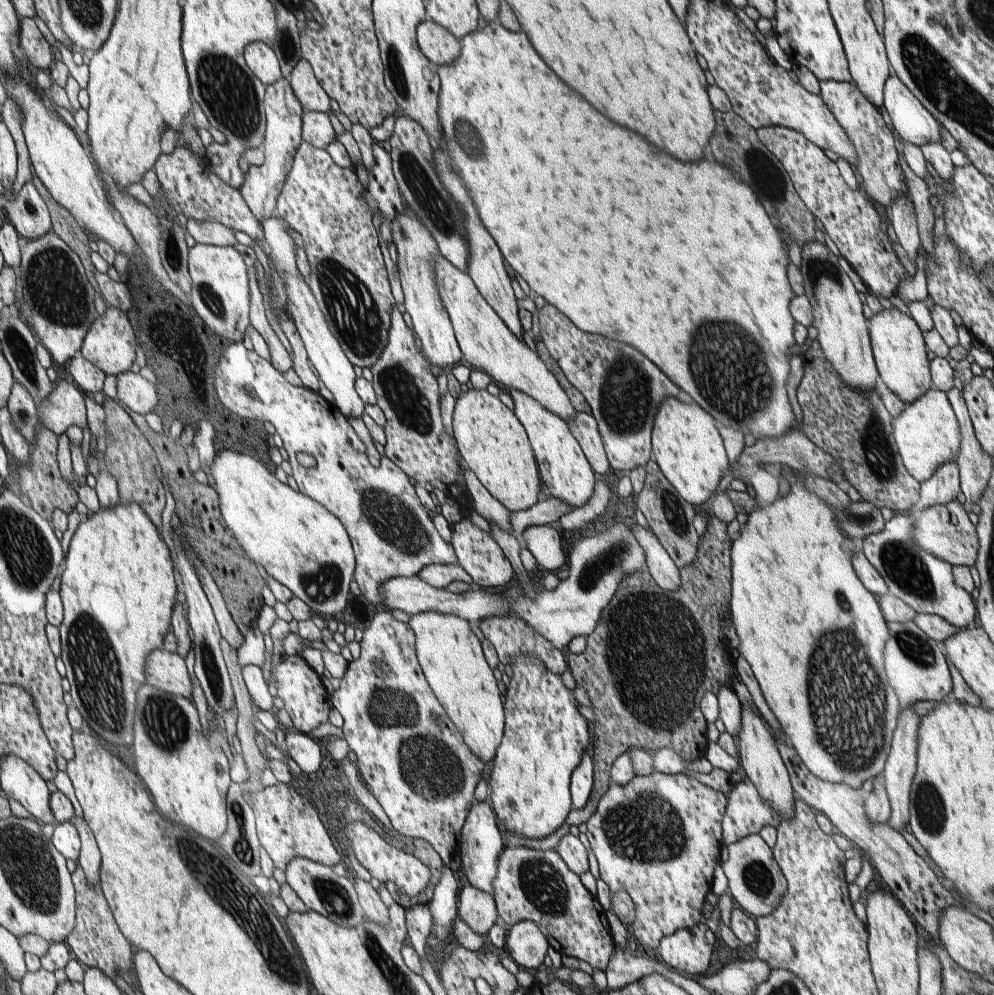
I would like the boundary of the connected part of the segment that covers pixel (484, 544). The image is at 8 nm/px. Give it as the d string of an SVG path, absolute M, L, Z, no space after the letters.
M466 520L453 524L451 528L451 545L454 552L457 553L459 566L462 566L470 574L470 578L472 578L472 581L479 588L500 588L500 586L506 586L512 580L514 570L508 558L506 558L504 552L500 549L500 546L494 541L494 538Z

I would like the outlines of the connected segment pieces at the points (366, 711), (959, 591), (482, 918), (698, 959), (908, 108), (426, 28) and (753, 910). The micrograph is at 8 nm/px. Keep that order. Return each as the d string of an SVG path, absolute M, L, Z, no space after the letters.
M390 610L376 613L363 632L360 648L359 658L347 662L340 688L331 696L344 719L342 731L350 750L356 754L355 766L386 812L393 831L428 842L450 867L454 856L460 853L461 832L474 800L474 788L488 766L465 744L465 738L426 681L417 658L416 634L409 623L398 621Z
M896 513L894 517L885 522L885 528L877 534L870 534L868 538L861 540L859 550L864 552L866 559L878 570L882 579L886 582L886 586L893 596L900 598L906 602L910 608L916 613L932 614L940 616L944 621L950 622L952 626L964 629L973 626L974 618L976 618L975 600L972 599L970 593L964 588L956 585L954 582L952 565L924 552L922 548L918 548L918 544L914 544L912 536L914 536L915 515L913 513Z
M466 886L459 892L458 916L476 934L487 934L496 918L500 918L496 914L496 906L496 901L488 892L474 886Z
M705 924L693 928L682 928L674 935L666 936L658 944L662 960L677 972L689 977L700 976L710 968L712 938Z
M892 73L883 87L883 107L892 121L892 129L898 132L903 141L922 147L930 142L942 142L941 125L938 120L924 108L914 94Z
M424 20L417 29L417 41L420 42L421 52L433 64L452 64L460 54L460 44L446 28Z
M754 834L742 838L738 843L727 846L728 860L722 862L722 870L728 880L729 894L751 916L767 916L778 908L787 892L787 881L774 859L772 849L759 836Z

